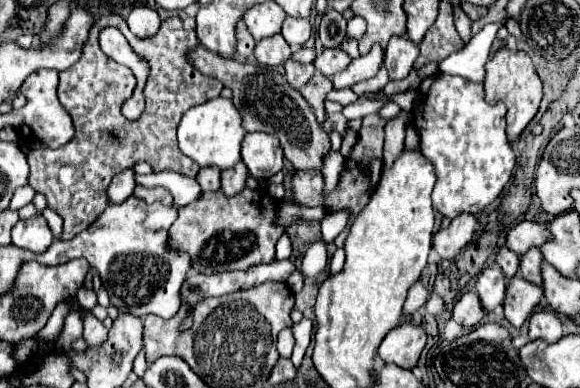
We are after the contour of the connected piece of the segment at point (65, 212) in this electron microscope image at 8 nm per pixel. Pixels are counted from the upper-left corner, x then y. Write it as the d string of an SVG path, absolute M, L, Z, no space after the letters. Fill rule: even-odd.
M101 16L97 18L97 22L93 24L93 30L89 32L89 42L85 44L85 56L73 64L69 70L59 72L59 100L61 104L67 108L67 112L73 118L75 124L75 136L69 144L57 148L57 150L31 150L27 154L29 166L31 166L31 174L29 174L29 186L35 188L37 192L45 194L47 198L47 206L51 210L55 210L61 218L63 218L63 239L70 240L81 232L83 228L87 228L91 222L95 222L99 218L99 214L107 208L109 198L107 198L107 188L113 180L115 174L119 174L125 168L135 166L135 162L139 160L147 160L151 158L151 168L153 172L159 170L175 170L179 174L191 176L195 178L199 172L197 162L193 162L191 158L185 158L181 154L181 150L177 150L177 124L181 120L181 116L185 114L185 110L189 110L191 106L203 104L207 100L213 100L219 96L223 84L217 82L215 78L203 76L201 72L197 72L193 66L189 66L185 54L191 48L191 32L183 32L181 20L177 16L167 18L161 22L159 32L153 38L137 38L135 34L131 34L131 30L127 28L127 22L121 16ZM107 26L115 26L119 28L125 38L129 40L129 44L133 46L133 50L141 56L145 56L151 64L151 74L145 85L145 110L137 120L127 120L121 114L121 102L131 96L133 88L135 88L135 78L133 72L127 66L119 66L115 60L111 60L109 56L103 54L103 50L99 48L99 32Z

